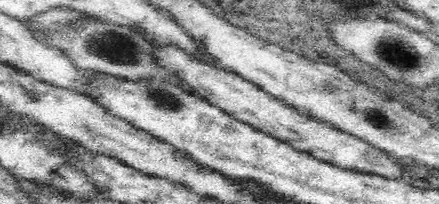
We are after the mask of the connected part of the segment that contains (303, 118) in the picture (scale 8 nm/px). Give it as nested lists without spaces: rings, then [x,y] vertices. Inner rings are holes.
[[[130,26],[130,28],[148,40],[152,47],[150,55],[156,59],[156,63],[162,69],[174,75],[175,82],[185,84],[189,90],[229,115],[233,115],[234,118],[260,129],[278,140],[287,142],[302,152],[309,152],[318,160],[326,160],[340,168],[352,168],[358,172],[378,174],[390,179],[403,179],[403,168],[399,161],[365,140],[342,132],[313,116],[304,115],[304,111],[297,110],[283,100],[264,92],[257,84],[218,67],[212,61],[202,60],[199,55],[190,54],[178,45],[158,43],[156,39],[147,35],[146,29],[141,26]]]

